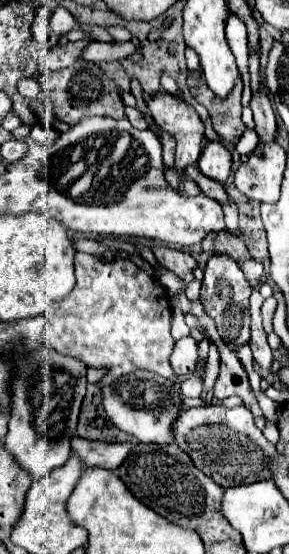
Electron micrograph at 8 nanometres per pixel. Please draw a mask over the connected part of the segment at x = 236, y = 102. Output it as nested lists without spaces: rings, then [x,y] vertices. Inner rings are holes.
[[[202,70],[188,74],[188,88],[190,88],[192,96],[198,98],[198,102],[206,106],[214,130],[224,140],[236,142],[240,138],[240,134],[246,130],[246,126],[240,118],[242,80],[236,80],[236,86],[232,88],[232,94],[228,94],[228,98],[216,98],[216,94],[212,94],[212,90],[208,90],[208,86],[202,80],[204,80]]]

